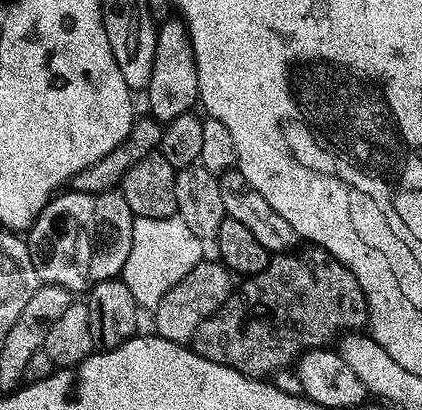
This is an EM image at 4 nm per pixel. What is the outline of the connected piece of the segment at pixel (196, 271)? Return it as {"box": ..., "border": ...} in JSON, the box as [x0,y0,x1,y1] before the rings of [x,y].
{"box":[153,258,235,344],"border":[[[203,258],[153,309],[153,331],[177,344],[193,341],[203,322],[212,314],[216,314],[220,306],[224,306],[235,287],[235,277],[225,264],[214,258]]]}

